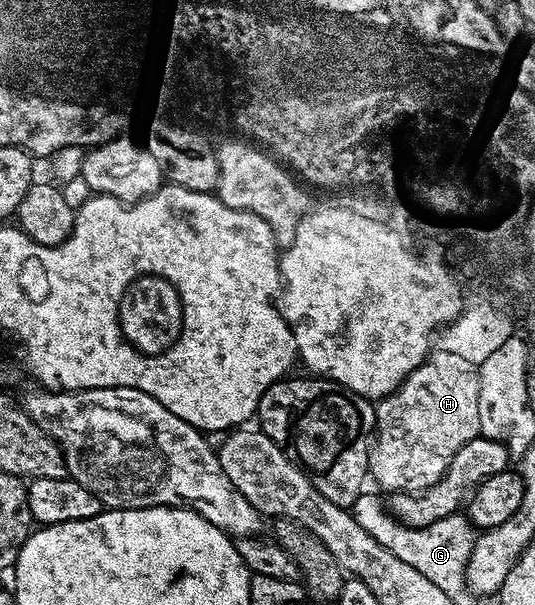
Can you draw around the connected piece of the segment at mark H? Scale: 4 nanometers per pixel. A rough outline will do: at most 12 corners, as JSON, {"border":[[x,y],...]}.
{"border":[[436,349],[376,403],[368,473],[436,487],[480,432],[475,366]]}

